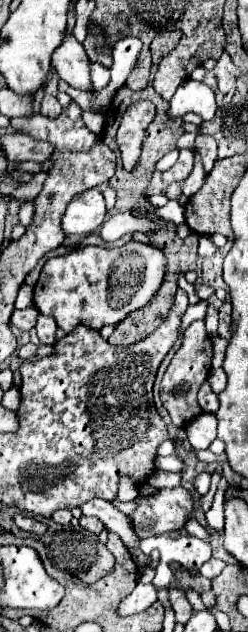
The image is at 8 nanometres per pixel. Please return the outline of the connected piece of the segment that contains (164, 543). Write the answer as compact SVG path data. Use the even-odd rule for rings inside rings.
M182 533L176 539L170 539L168 535L156 535L150 539L144 539L140 545L142 551L160 551L160 563L154 577L154 587L166 587L168 581L172 581L172 573L168 573L168 563L178 561L186 569L200 569L210 557L212 549L208 543L200 541L198 537Z

